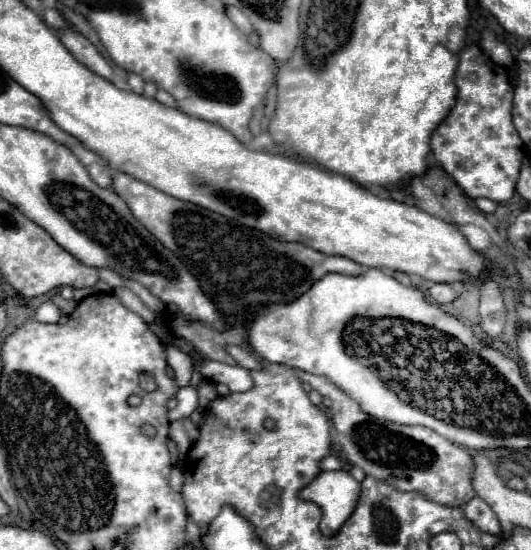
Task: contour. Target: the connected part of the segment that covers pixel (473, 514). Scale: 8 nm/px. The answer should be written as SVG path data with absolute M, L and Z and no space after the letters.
M473 498L465 504L463 508L465 512L465 518L469 518L477 528L481 528L483 532L489 532L489 534L497 534L499 532L499 520L497 520L497 514L493 514L491 506L481 500L481 498Z

